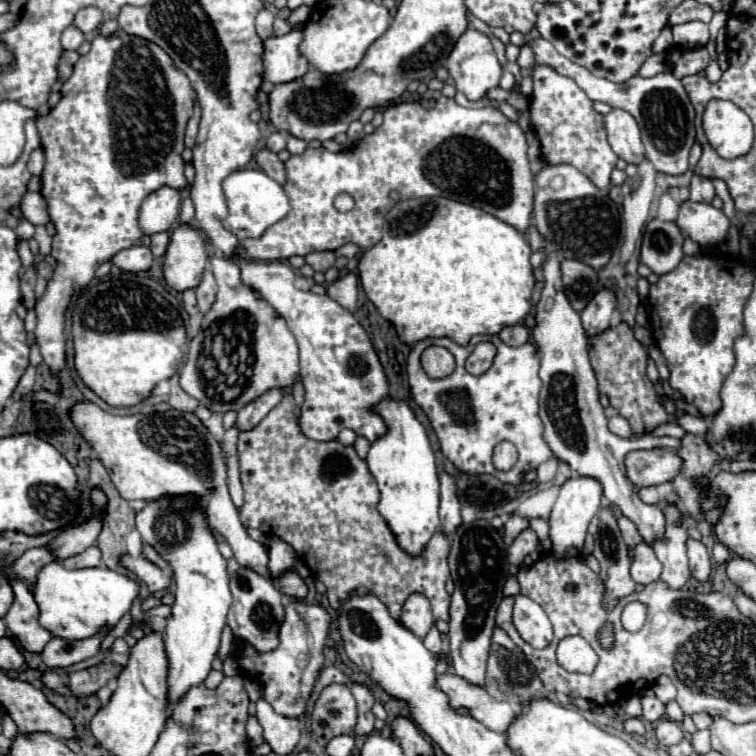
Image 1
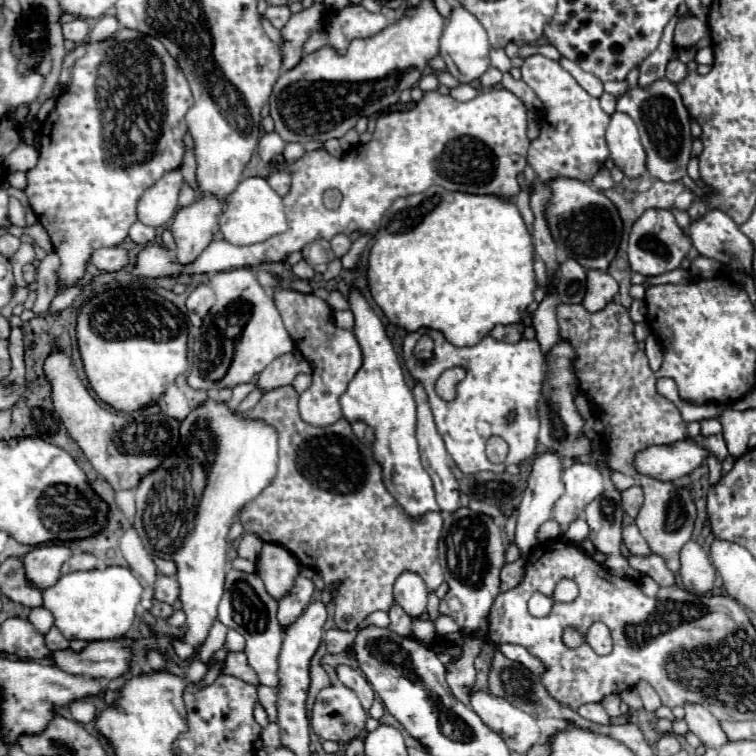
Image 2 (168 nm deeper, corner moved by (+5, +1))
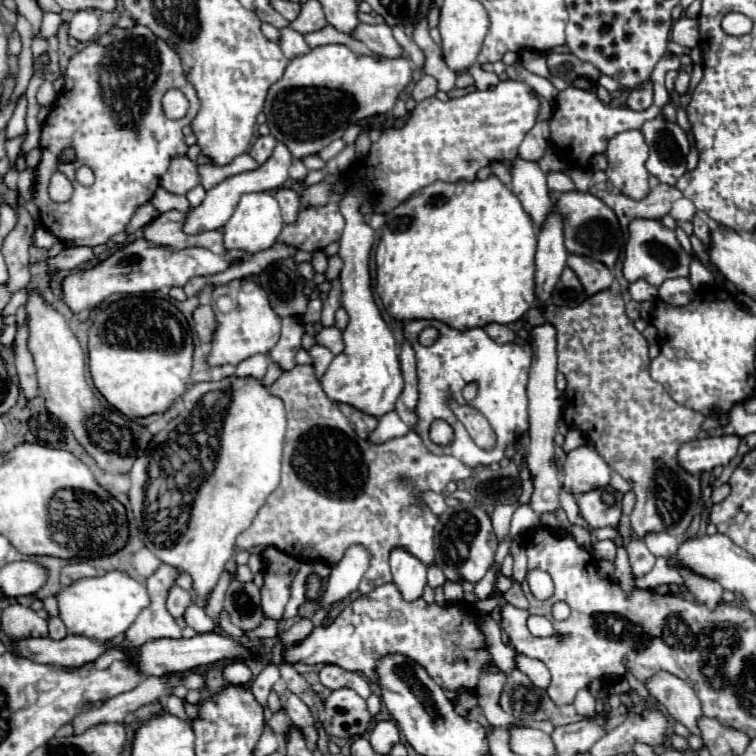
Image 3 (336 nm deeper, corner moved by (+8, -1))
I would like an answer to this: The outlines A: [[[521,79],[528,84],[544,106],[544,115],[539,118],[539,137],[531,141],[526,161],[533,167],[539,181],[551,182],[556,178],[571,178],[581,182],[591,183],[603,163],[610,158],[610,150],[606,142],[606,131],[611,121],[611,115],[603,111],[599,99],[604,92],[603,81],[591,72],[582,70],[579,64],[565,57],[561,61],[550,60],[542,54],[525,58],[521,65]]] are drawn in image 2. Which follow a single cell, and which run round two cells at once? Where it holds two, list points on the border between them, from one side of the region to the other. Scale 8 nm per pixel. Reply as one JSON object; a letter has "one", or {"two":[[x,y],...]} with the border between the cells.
{"A":{"two":[[559,61],[558,63],[580,85],[597,98]]}}

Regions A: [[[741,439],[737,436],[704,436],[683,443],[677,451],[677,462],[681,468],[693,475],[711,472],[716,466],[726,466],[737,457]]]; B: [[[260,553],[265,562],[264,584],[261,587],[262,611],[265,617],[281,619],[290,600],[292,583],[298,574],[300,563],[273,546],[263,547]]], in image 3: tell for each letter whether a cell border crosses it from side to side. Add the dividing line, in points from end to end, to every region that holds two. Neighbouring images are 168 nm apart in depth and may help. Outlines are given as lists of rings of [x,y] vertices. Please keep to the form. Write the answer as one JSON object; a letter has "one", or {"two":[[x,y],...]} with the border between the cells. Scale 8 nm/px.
{"A":"one","B":"one"}

